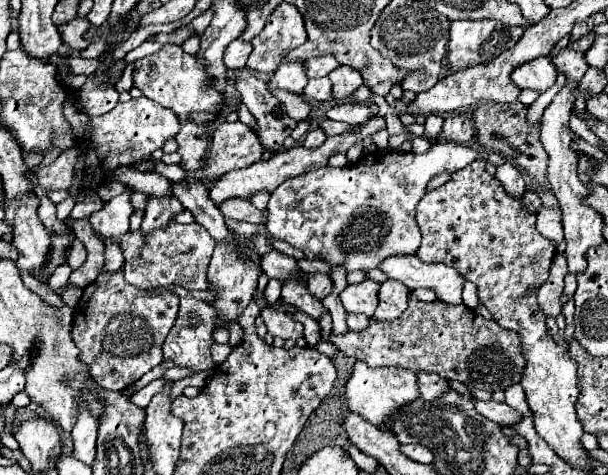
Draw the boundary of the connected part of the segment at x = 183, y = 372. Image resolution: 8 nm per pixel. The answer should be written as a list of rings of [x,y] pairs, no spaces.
[[[172,367],[167,369],[162,378],[166,380],[171,380],[171,381],[178,381],[180,379],[192,376],[195,373],[195,371],[185,368],[185,367]]]

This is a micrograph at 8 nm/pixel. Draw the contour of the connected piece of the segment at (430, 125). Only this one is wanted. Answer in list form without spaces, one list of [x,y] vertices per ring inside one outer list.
[[[430,115],[426,118],[424,134],[429,137],[436,137],[443,125],[443,119],[439,116]]]

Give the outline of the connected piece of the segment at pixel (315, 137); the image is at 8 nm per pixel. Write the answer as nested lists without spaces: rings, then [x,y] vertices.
[[[316,127],[316,129],[312,129],[312,131],[306,133],[306,137],[304,137],[304,147],[318,147],[318,145],[324,143],[324,139],[326,139],[326,133]]]

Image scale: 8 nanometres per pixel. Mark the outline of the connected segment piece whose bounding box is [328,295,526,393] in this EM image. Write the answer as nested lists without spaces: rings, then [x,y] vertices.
[[[410,295],[408,309],[394,321],[370,319],[368,329],[346,335],[330,335],[328,339],[342,353],[370,367],[402,367],[410,371],[438,373],[444,379],[460,381],[468,387],[498,391],[518,383],[524,373],[524,357],[520,337],[514,331],[502,329],[498,321],[484,319],[464,305],[422,303]]]

